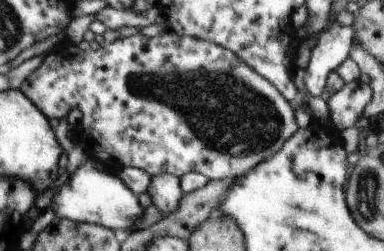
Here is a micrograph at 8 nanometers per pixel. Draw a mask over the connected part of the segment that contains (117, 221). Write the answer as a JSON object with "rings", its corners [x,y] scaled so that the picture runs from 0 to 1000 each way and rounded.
{"rings":[[[232,625],[214,645],[198,673],[195,689],[180,713],[177,733],[161,741],[138,777],[133,817],[143,833],[146,865],[185,873],[195,884],[234,884],[266,892],[268,900],[292,908],[310,932],[336,932],[359,920],[367,876],[378,865],[383,829],[370,829],[359,773],[331,741],[320,713],[302,689],[284,681],[247,677],[242,665],[247,629]]]}

